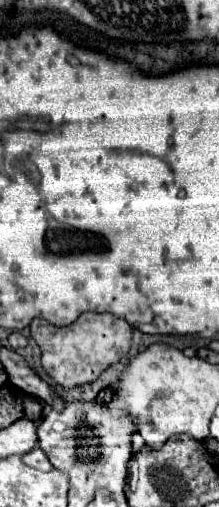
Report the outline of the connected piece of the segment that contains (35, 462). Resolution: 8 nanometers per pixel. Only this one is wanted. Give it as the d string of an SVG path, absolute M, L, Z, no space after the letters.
M35 446L33 450L29 450L27 454L23 454L23 462L31 468L37 468L37 470L53 470L51 462L47 460L47 456L43 454L43 450L39 446Z

